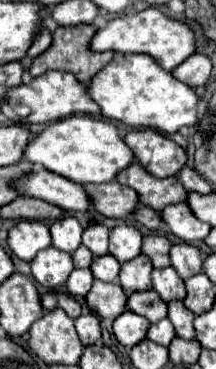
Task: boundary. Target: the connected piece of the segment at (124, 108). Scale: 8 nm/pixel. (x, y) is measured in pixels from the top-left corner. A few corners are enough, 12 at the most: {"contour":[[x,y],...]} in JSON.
{"contour":[[117,54],[91,80],[103,116],[173,134],[197,92],[149,54]]}

